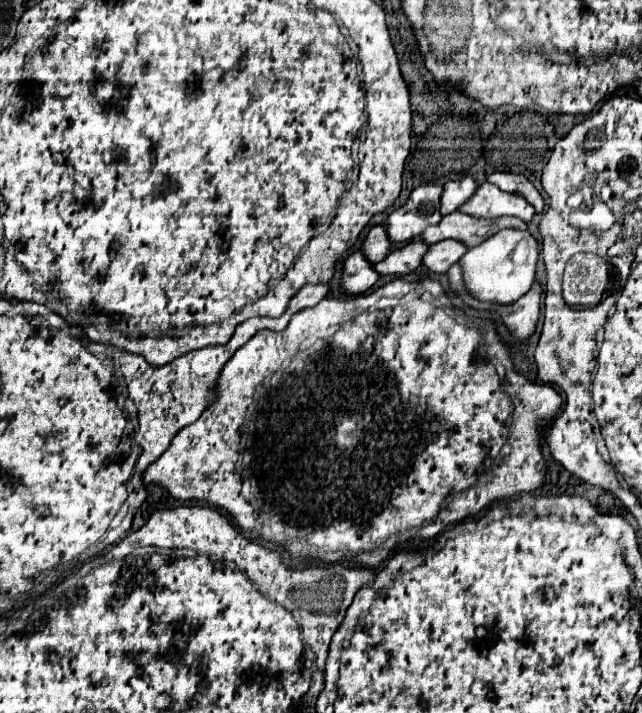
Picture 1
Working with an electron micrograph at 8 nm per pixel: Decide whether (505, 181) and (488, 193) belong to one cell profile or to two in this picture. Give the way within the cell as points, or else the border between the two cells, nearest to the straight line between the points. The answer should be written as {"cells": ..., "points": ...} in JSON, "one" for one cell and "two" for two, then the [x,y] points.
{"cells":"two","points":[[488,181],[504,192],[516,193],[525,198],[534,207],[535,213]]}

